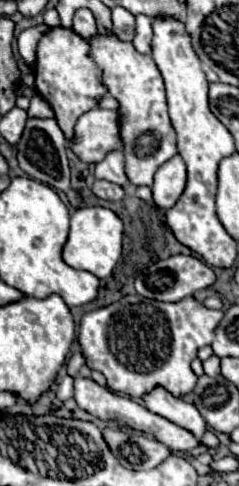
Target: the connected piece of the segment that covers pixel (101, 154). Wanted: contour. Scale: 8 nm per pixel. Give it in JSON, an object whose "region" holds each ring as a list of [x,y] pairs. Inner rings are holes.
{"region":[[[94,108],[78,120],[70,148],[84,162],[90,164],[90,162],[102,162],[102,158],[106,158],[108,152],[118,150],[120,146],[122,138],[120,138],[118,110]]]}

